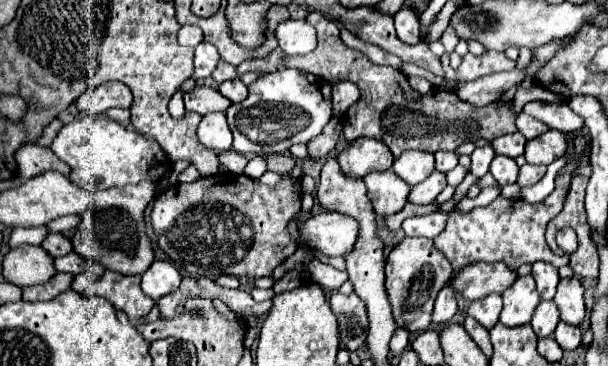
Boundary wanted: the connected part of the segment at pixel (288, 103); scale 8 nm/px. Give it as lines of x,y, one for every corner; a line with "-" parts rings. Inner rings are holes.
288,68
272,72
250,84
250,94
244,102
232,104
226,110
230,130
234,134
232,148
240,154
284,154
294,144
306,144
322,132
332,118
330,84
310,72

